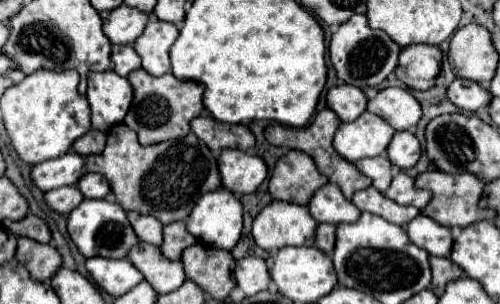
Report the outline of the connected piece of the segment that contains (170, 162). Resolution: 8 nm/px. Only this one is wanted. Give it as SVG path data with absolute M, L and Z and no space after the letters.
M123 123L107 131L103 153L89 155L85 159L85 171L101 173L109 181L115 201L125 211L153 215L161 225L183 221L201 195L221 187L217 159L193 133L183 139L143 147L137 141L137 133Z

